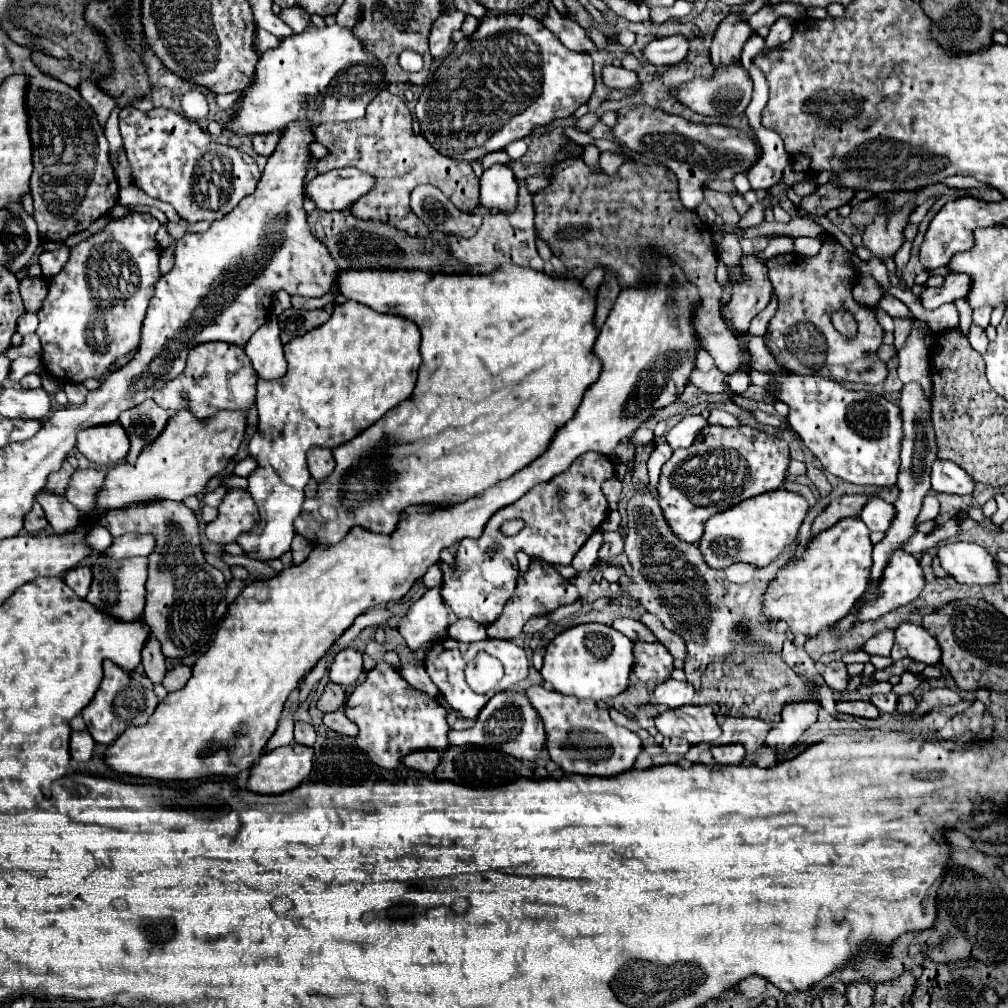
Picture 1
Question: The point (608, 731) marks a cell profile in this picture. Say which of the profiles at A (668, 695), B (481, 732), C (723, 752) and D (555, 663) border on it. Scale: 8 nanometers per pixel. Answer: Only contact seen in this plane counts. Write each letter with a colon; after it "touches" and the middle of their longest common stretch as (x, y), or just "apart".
A: apart
B: touches (536, 711)
C: apart
D: touches (575, 696)

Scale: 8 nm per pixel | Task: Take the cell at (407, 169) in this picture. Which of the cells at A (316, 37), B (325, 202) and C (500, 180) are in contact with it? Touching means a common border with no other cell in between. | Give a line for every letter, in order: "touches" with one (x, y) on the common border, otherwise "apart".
A: touches (352, 119)
B: touches (362, 171)
C: touches (479, 190)

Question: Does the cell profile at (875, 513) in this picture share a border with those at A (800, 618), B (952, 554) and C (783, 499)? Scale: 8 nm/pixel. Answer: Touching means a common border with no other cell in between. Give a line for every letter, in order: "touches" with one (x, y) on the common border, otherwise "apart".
A: touches (865, 523)
B: apart
C: apart

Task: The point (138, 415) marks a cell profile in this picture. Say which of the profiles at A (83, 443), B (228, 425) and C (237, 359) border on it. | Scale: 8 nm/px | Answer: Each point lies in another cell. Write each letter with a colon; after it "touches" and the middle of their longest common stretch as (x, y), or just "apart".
A: touches (127, 436)
B: touches (148, 442)
C: touches (158, 404)

